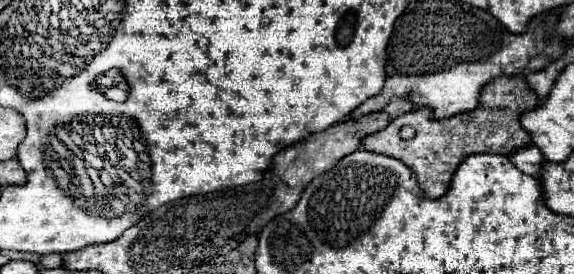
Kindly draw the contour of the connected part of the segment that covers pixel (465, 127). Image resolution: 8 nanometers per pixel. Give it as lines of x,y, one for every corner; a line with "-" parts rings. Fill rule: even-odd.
500,76
492,80
482,90
480,104
486,104
486,106
476,108
472,112
456,114
444,120
432,118
428,108
412,110
408,114
394,118
384,130
364,138
362,148
370,152
380,152
380,154
400,158
404,164
408,164
418,174
418,184
424,190
424,194
428,198
440,198
448,192
452,176
466,156
478,154
478,152
496,152
496,154
508,156
512,150
520,150
532,144
530,134
522,130
520,126
522,112
534,110
538,106
538,96
536,92
532,92
526,78
-
404,126
412,126
416,130
414,138
410,140
400,138
400,130

